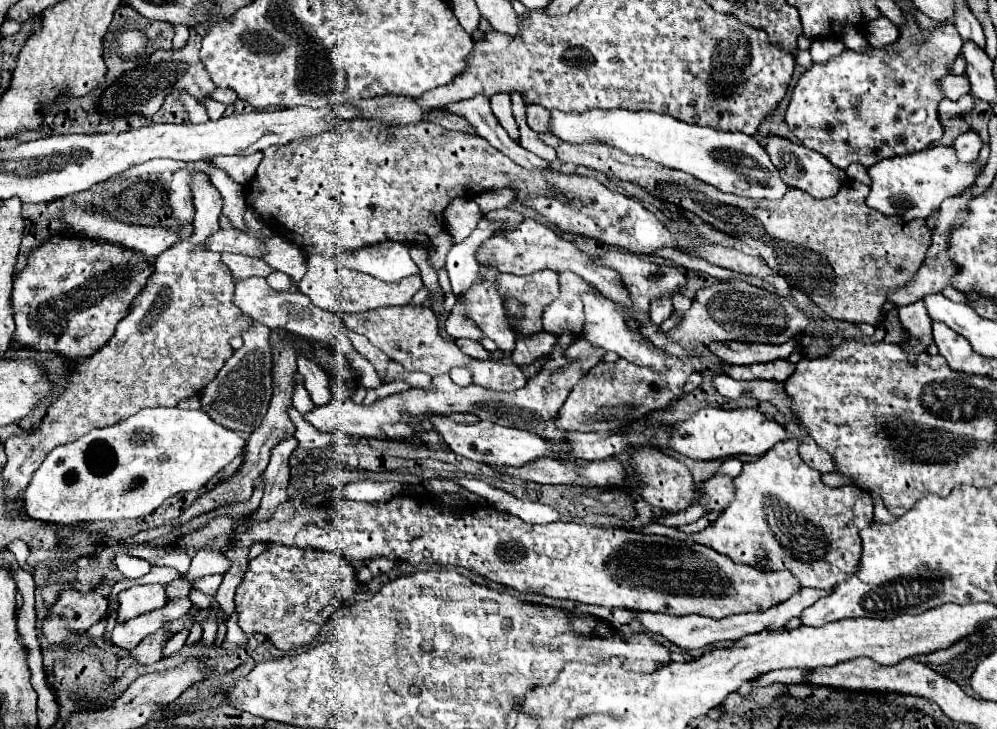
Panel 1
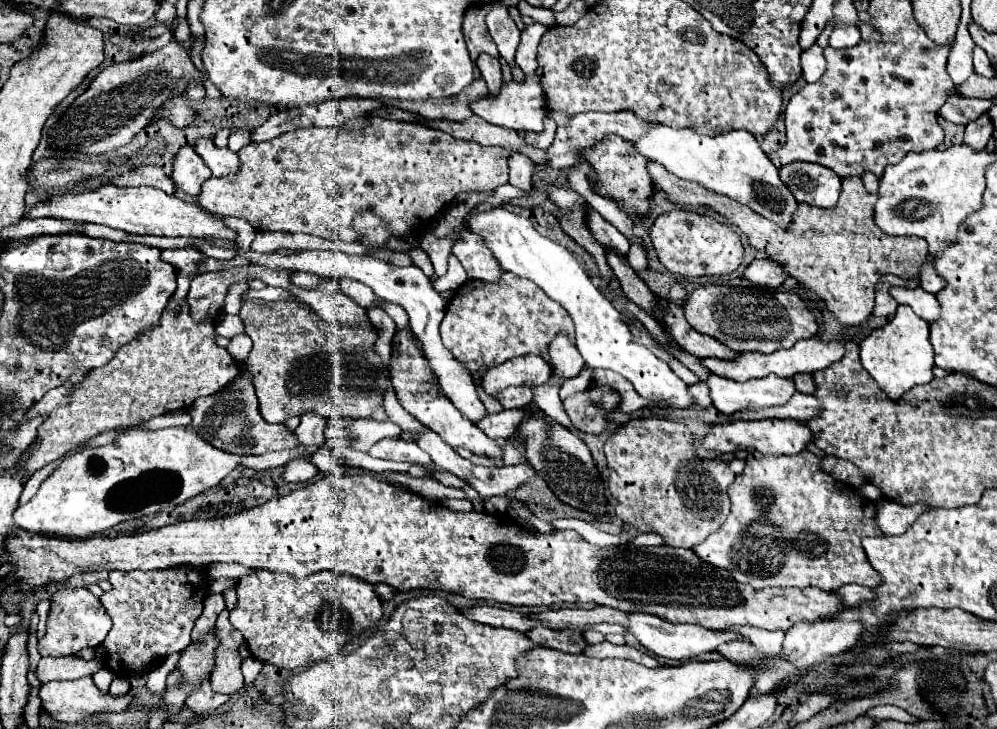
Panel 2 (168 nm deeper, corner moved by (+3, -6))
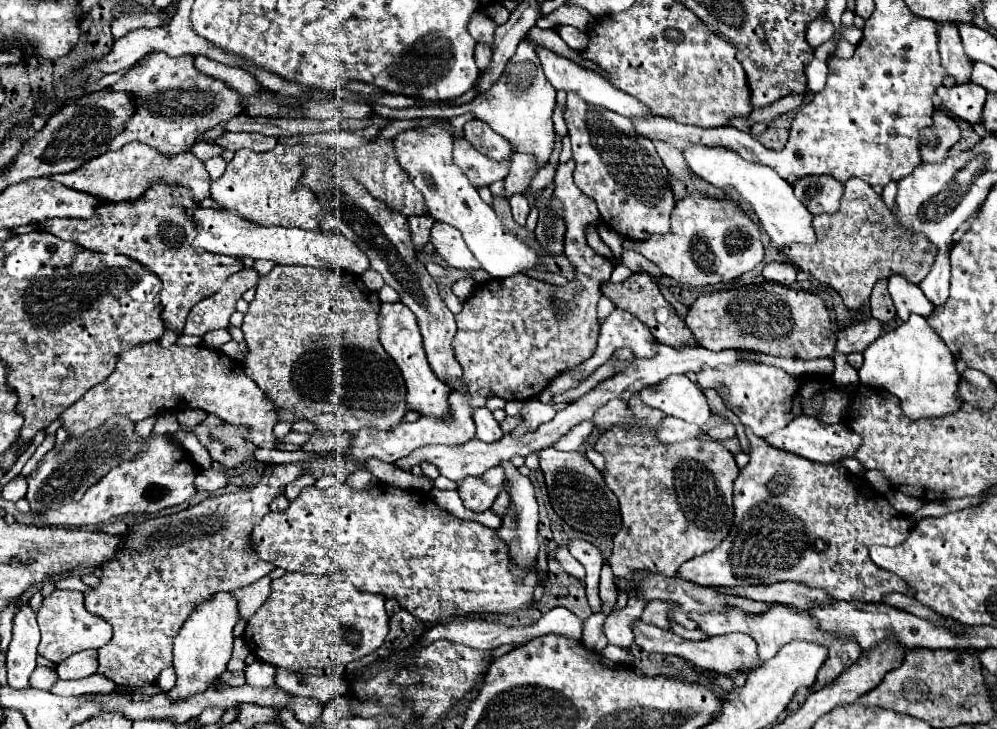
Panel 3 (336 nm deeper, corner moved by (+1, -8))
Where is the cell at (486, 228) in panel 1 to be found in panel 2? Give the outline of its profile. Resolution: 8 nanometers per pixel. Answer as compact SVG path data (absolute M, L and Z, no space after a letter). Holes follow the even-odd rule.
M491 208L487 212L475 212L469 216L470 230L485 240L503 272L529 278L541 286L549 298L557 300L573 318L575 344L587 366L609 368L627 378L639 396L657 404L667 402L669 406L689 408L693 398L687 392L687 384L669 368L669 364L657 358L649 348L633 340L629 326L621 320L621 314L613 304L593 286L589 276L579 268L567 248L541 236L529 218L507 212L505 208Z

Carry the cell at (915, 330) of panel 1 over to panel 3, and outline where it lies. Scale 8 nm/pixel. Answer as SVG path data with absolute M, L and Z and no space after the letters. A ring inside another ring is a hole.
M911 314L911 318L899 328L883 332L863 350L863 356L865 362L859 368L861 384L877 390L887 390L897 396L901 400L903 412L911 420L947 416L959 410L963 404L957 390L961 376L955 368L955 358L951 358L951 352L947 346L943 346L939 334L927 326L927 320L923 316Z

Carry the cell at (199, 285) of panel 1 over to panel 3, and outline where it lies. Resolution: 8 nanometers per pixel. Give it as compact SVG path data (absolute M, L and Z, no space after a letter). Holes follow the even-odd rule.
M147 342L125 350L119 356L113 374L103 384L91 388L79 402L69 406L59 420L69 428L69 436L77 438L79 434L85 434L85 430L97 428L117 414L139 422L149 416L159 416L163 410L181 412L185 408L199 408L223 422L249 428L245 440L255 446L271 446L275 442L273 426L279 422L275 404L263 396L263 390L251 378L247 378L241 364L223 352L213 352L205 346L183 348L173 344L161 348L157 342Z

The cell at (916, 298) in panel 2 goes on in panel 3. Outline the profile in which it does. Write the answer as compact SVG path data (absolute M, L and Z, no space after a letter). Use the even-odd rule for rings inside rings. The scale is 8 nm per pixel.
M893 274L889 278L889 294L897 308L897 316L903 322L911 314L919 314L919 316L927 318L933 312L933 304L927 300L927 296L921 292L921 288L917 284L909 282L903 274Z

